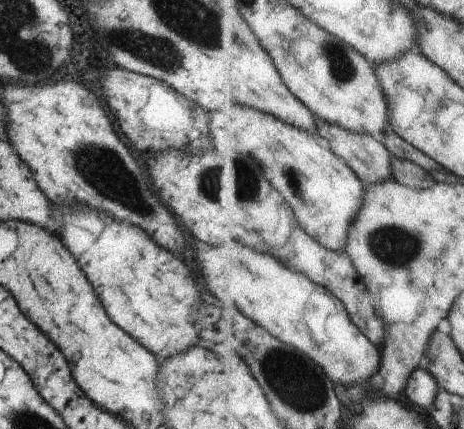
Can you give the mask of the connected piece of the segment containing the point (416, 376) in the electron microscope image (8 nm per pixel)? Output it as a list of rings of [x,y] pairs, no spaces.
[[[421,367],[412,375],[405,392],[415,404],[429,411],[436,404],[442,389],[440,381],[427,368]]]

